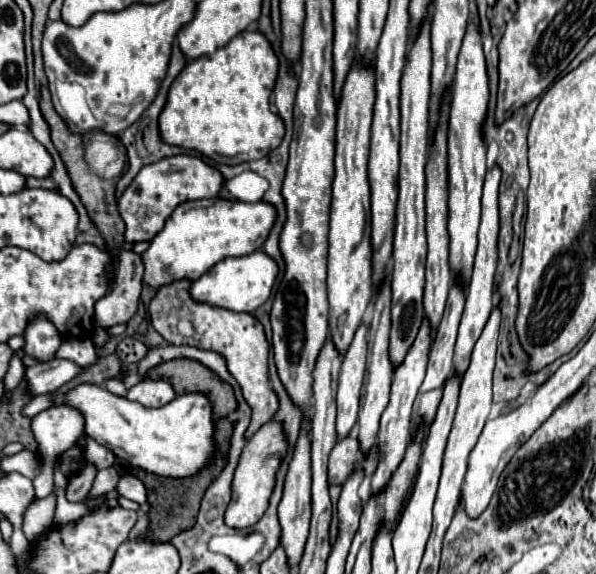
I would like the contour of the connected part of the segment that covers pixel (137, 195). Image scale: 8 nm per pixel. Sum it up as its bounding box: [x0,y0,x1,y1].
[118,156,222,242]

